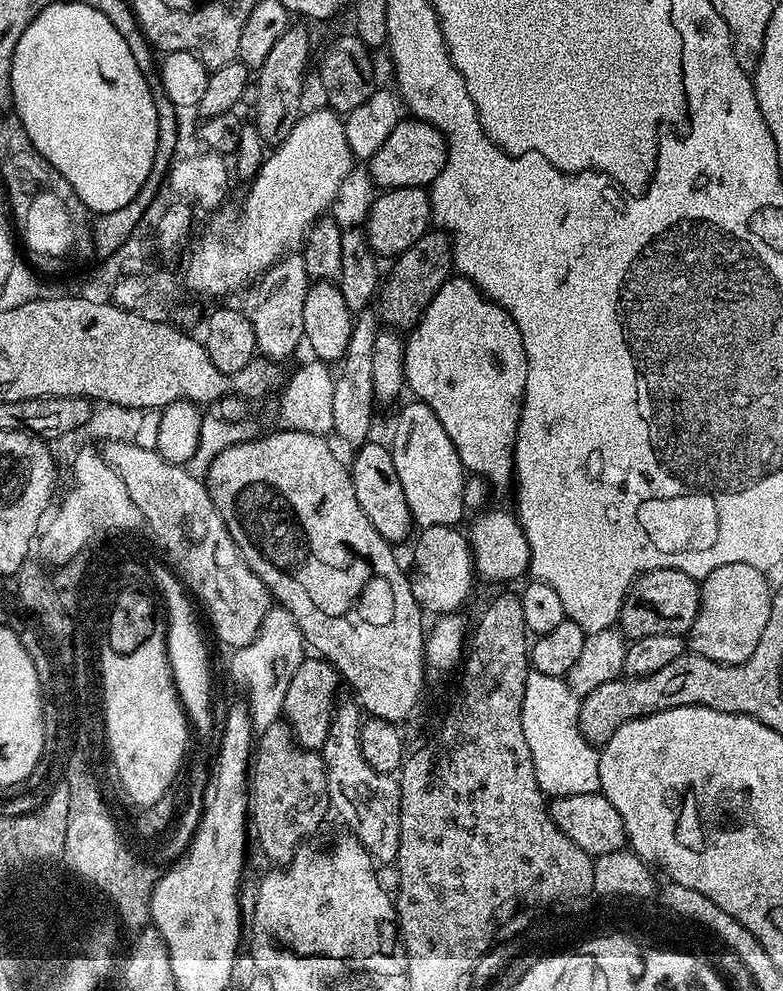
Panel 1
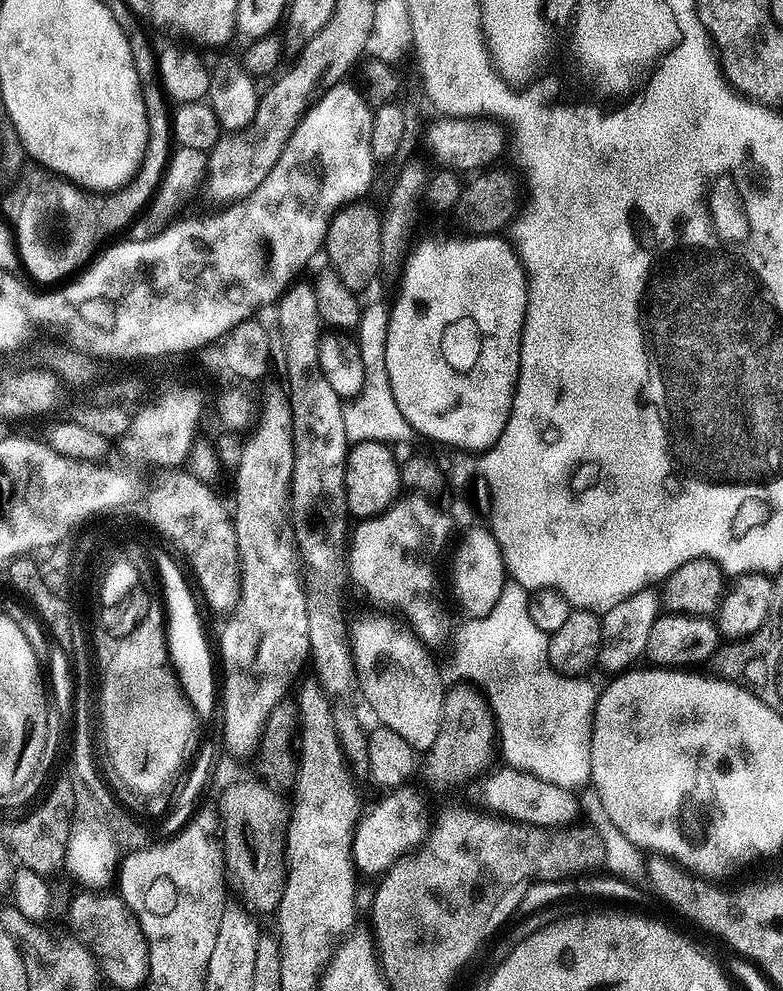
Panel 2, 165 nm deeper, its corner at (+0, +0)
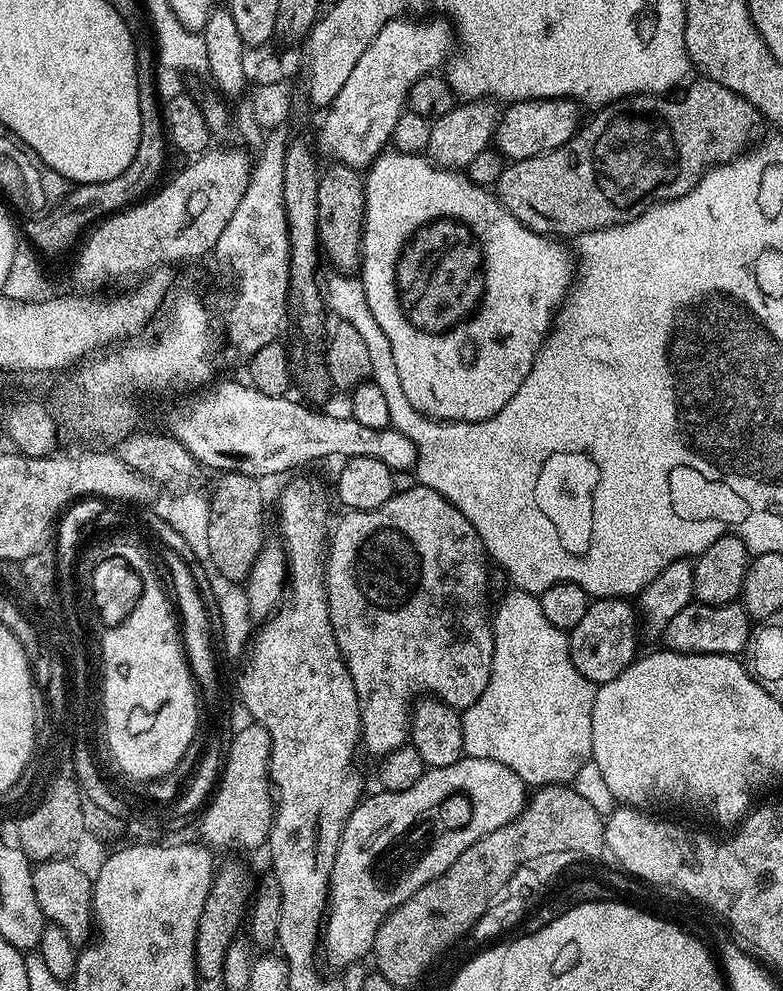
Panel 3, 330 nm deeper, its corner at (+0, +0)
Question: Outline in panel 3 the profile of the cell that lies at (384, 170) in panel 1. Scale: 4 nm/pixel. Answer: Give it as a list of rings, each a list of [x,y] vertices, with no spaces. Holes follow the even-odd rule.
[[[518,100],[509,103],[503,109],[500,124],[496,127],[494,147],[501,156],[509,161],[534,158],[543,152],[552,152],[555,148],[561,148],[566,142],[570,142],[581,127],[581,105],[575,100]]]

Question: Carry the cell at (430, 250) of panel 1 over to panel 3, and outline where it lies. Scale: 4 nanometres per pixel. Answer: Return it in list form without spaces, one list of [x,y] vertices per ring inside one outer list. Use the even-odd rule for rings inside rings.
[[[707,78],[696,79],[700,80],[694,81],[692,85],[690,85],[691,83],[687,85],[688,93],[681,100],[675,100],[675,95],[672,94],[645,94],[643,96],[628,96],[625,100],[616,100],[612,104],[605,104],[597,111],[600,113],[589,124],[587,121],[572,137],[572,140],[566,142],[561,148],[555,148],[552,152],[543,152],[534,158],[511,161],[502,170],[500,179],[494,185],[494,192],[500,204],[511,216],[518,218],[518,222],[522,222],[530,230],[541,234],[551,234],[556,238],[561,238],[560,236],[578,238],[583,232],[599,232],[602,228],[613,228],[616,224],[634,220],[655,200],[663,202],[677,200],[679,196],[685,196],[695,188],[709,168],[717,162],[727,162],[733,159],[745,147],[745,145],[743,146],[744,139],[755,130],[756,123],[761,123],[762,120],[756,108],[750,102],[746,102],[746,98],[734,94],[734,90],[726,90],[718,82]]]

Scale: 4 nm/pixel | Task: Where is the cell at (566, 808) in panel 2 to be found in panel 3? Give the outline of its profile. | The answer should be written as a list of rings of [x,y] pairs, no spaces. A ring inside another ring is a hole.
[[[464,756],[457,764],[428,768],[410,790],[397,792],[377,791],[377,796],[361,799],[348,815],[342,838],[338,842],[338,854],[334,858],[334,870],[328,883],[328,907],[322,925],[322,952],[332,959],[336,968],[344,968],[355,960],[366,957],[372,951],[372,943],[378,934],[378,926],[406,898],[410,898],[422,886],[438,878],[478,838],[506,826],[520,814],[526,803],[526,785],[502,762],[486,758]]]

